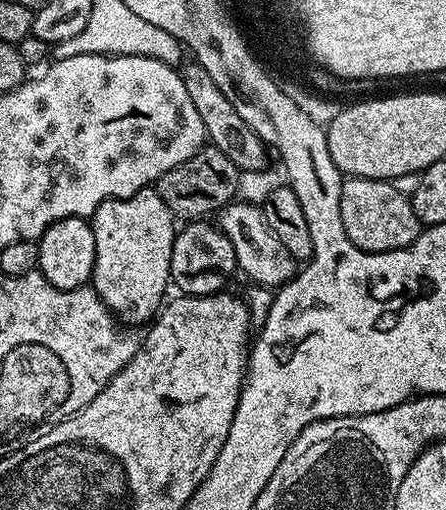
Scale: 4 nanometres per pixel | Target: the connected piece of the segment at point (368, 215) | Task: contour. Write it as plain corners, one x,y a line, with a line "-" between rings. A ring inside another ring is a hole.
346,177
342,181
339,216
343,216
343,228
351,244
378,254
410,246
421,235
423,223
415,216
410,195
397,186
383,178

